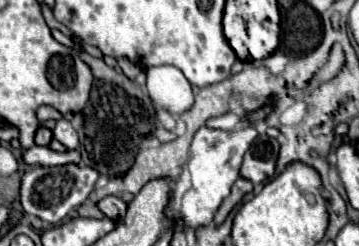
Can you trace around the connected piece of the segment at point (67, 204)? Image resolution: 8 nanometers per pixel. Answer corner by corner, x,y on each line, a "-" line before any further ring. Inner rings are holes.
64,164
56,168
34,166
22,178
20,202
28,214
34,214
50,224
60,224
70,214
70,210
86,202
86,198
94,190
96,180
98,180
98,172
94,168
80,166
80,164

